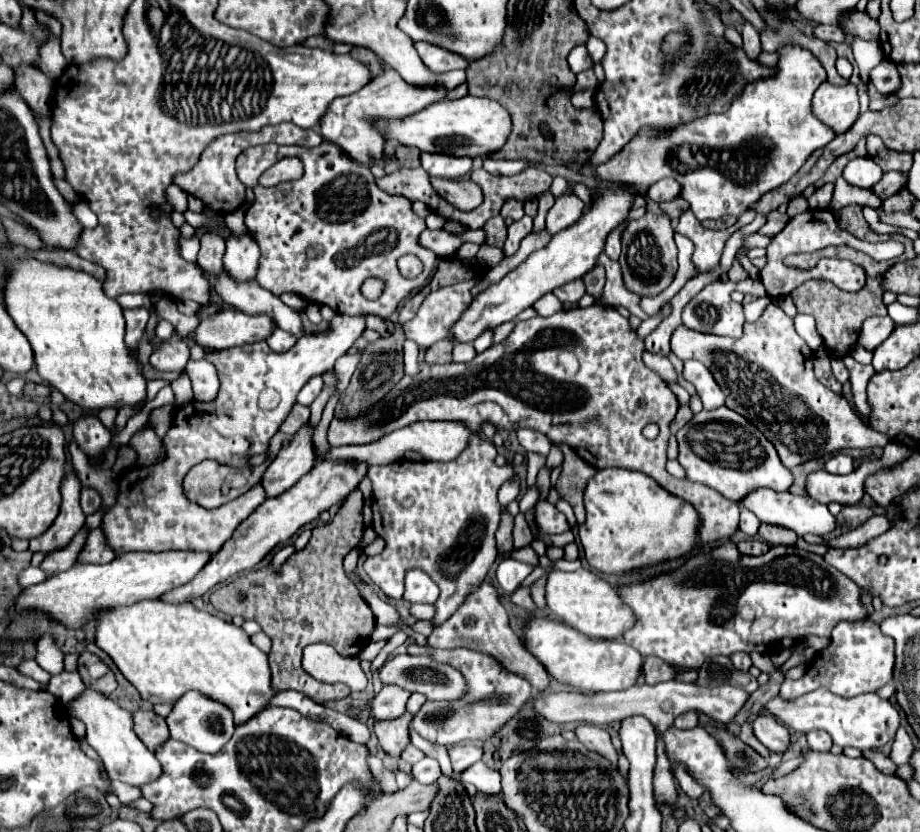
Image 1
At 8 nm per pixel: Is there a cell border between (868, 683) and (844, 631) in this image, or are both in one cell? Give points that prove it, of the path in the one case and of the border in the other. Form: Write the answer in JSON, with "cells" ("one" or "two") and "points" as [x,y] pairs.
{"cells":"one","points":[[862,684]]}

